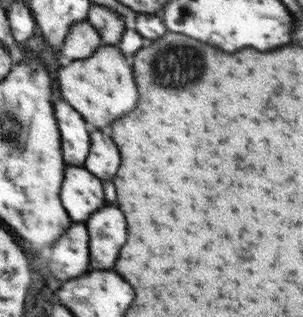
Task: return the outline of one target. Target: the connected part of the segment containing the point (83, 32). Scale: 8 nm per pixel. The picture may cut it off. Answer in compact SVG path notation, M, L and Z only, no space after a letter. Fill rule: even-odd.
M89 20L72 25L61 52L71 61L91 57L105 43L97 30Z

